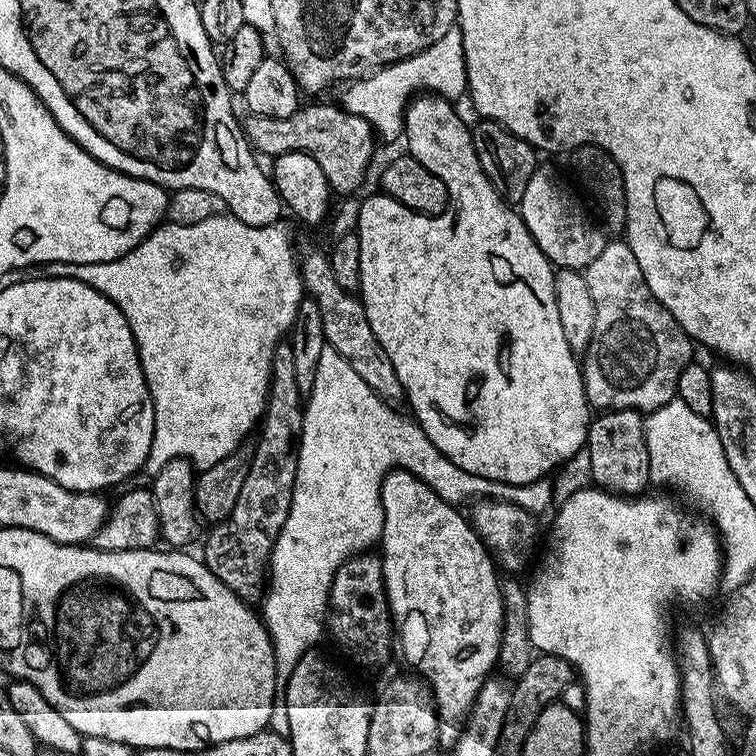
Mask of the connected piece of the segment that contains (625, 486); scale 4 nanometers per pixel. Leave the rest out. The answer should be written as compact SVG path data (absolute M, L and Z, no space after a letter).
M613 408L601 411L591 417L588 425L588 443L586 445L586 456L588 452L588 472L592 475L591 483L597 488L603 488L605 492L613 492L615 496L625 498L636 498L649 491L652 479L650 478L650 450L646 450L646 434L644 433L644 416L637 412L635 408Z

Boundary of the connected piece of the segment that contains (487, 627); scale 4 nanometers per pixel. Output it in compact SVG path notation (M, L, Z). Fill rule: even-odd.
M393 470L385 476L380 491L382 506L384 507L384 534L380 537L379 547L384 548L382 559L384 562L384 585L388 595L388 609L392 611L392 627L395 639L398 641L398 652L404 655L404 660L412 668L417 668L419 675L423 677L429 688L432 690L432 699L436 702L436 714L439 720L438 740L441 745L455 745L456 739L460 736L461 725L468 719L474 702L482 690L482 686L493 675L492 667L497 667L500 659L500 643L504 633L504 600L500 596L501 581L496 580L497 565L493 557L485 548L478 533L472 529L469 517L464 516L459 507L446 503L426 482L422 482L414 473L403 470Z

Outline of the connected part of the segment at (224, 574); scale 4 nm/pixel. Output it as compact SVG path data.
M281 342L272 351L272 377L268 380L268 403L264 405L262 423L258 428L260 441L255 441L250 462L250 474L246 474L246 482L242 486L242 494L238 494L238 502L234 510L230 510L230 518L211 529L212 532L203 541L204 565L221 580L238 598L245 602L259 601L266 592L266 569L270 564L272 546L290 514L292 491L296 485L296 471L298 470L298 454L300 453L300 439L304 425L305 393L298 390L298 382L294 375L294 350L291 343Z

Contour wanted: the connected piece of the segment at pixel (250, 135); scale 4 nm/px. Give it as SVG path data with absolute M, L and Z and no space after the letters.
M305 103L290 118L266 118L265 116L245 115L242 120L244 136L248 143L261 157L275 158L287 152L301 152L310 154L318 166L322 166L322 174L326 174L328 187L336 194L352 194L355 188L364 180L368 167L372 164L372 151L378 145L377 137L372 131L372 124L366 118L358 118L358 114L350 114L339 103L308 104Z

